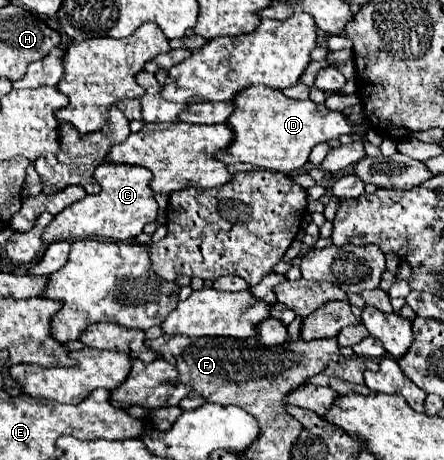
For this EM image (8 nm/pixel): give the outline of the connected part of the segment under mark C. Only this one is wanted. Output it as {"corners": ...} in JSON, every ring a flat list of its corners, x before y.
{"corners":[[104,161,94,171,94,179,100,183,102,191,98,195,88,195,82,201,66,207,58,213,52,223,44,229,44,243,56,241,72,241,72,239,112,239,112,241,130,241,144,231,148,223,158,221,158,203,154,199,154,191,150,187,152,173,138,165,122,165]]}

